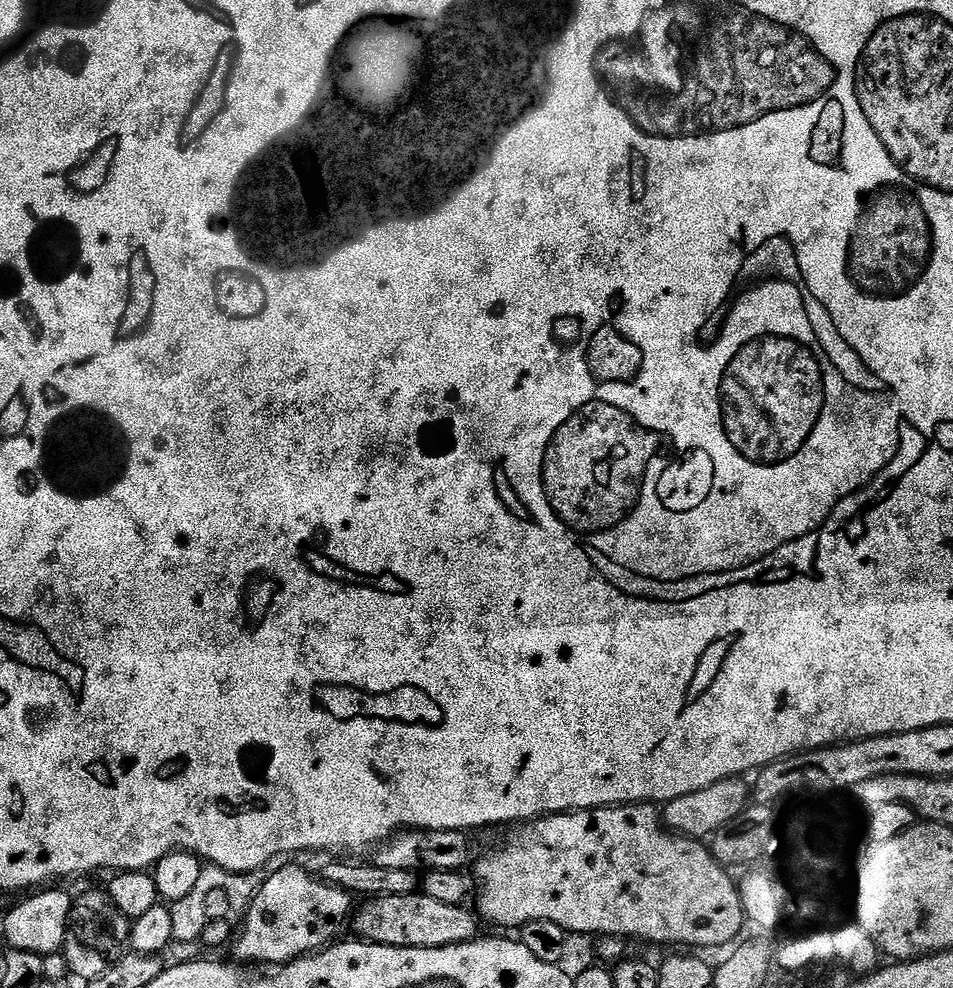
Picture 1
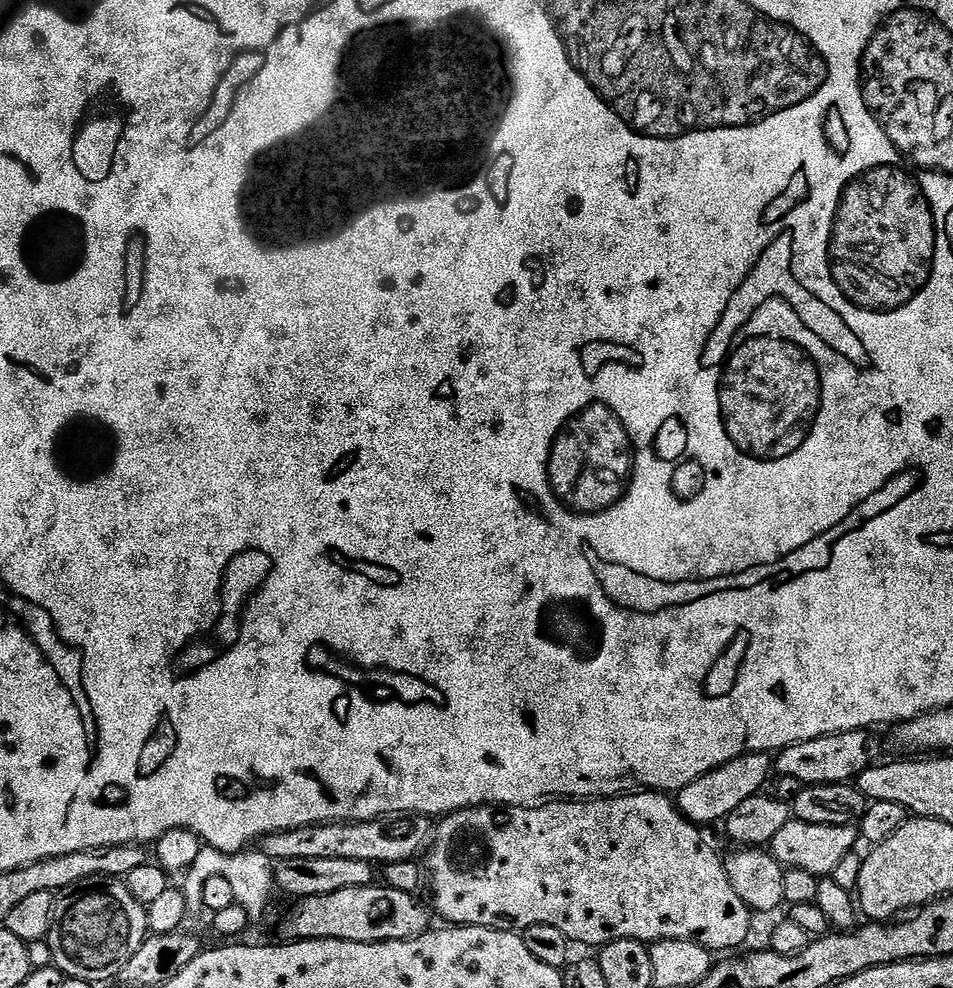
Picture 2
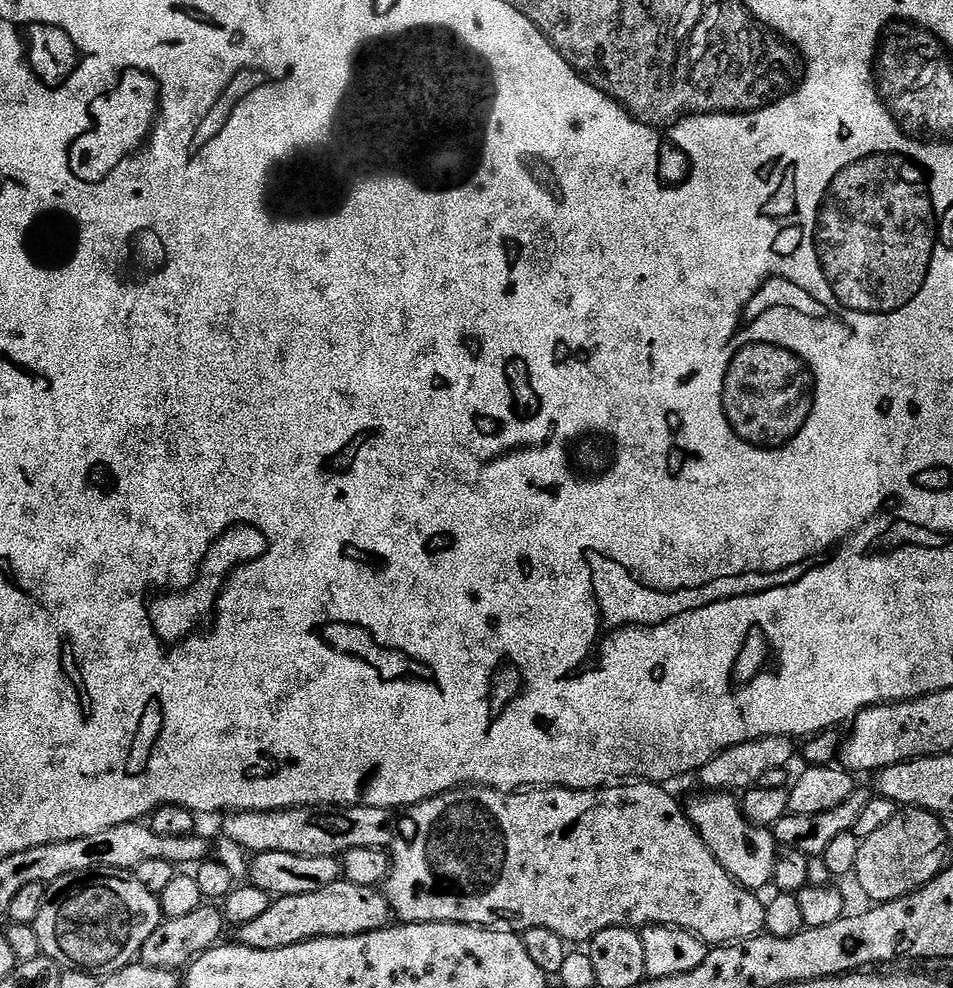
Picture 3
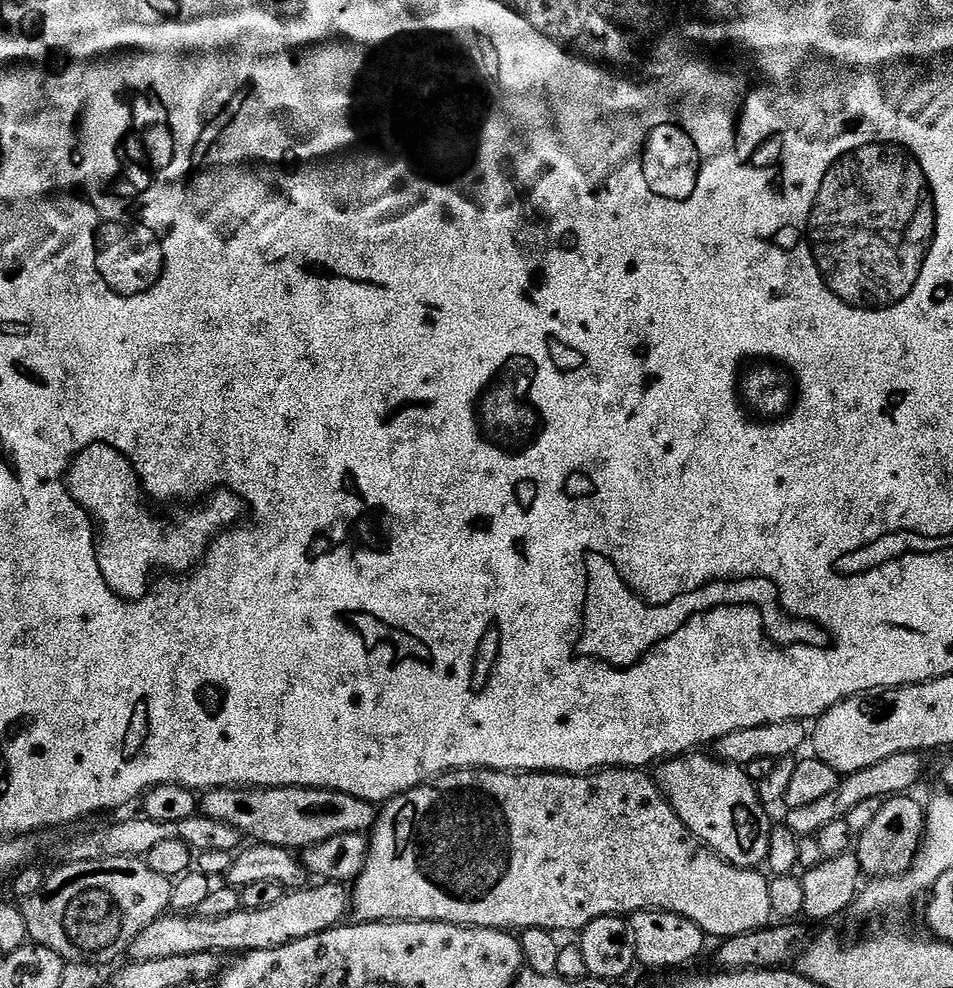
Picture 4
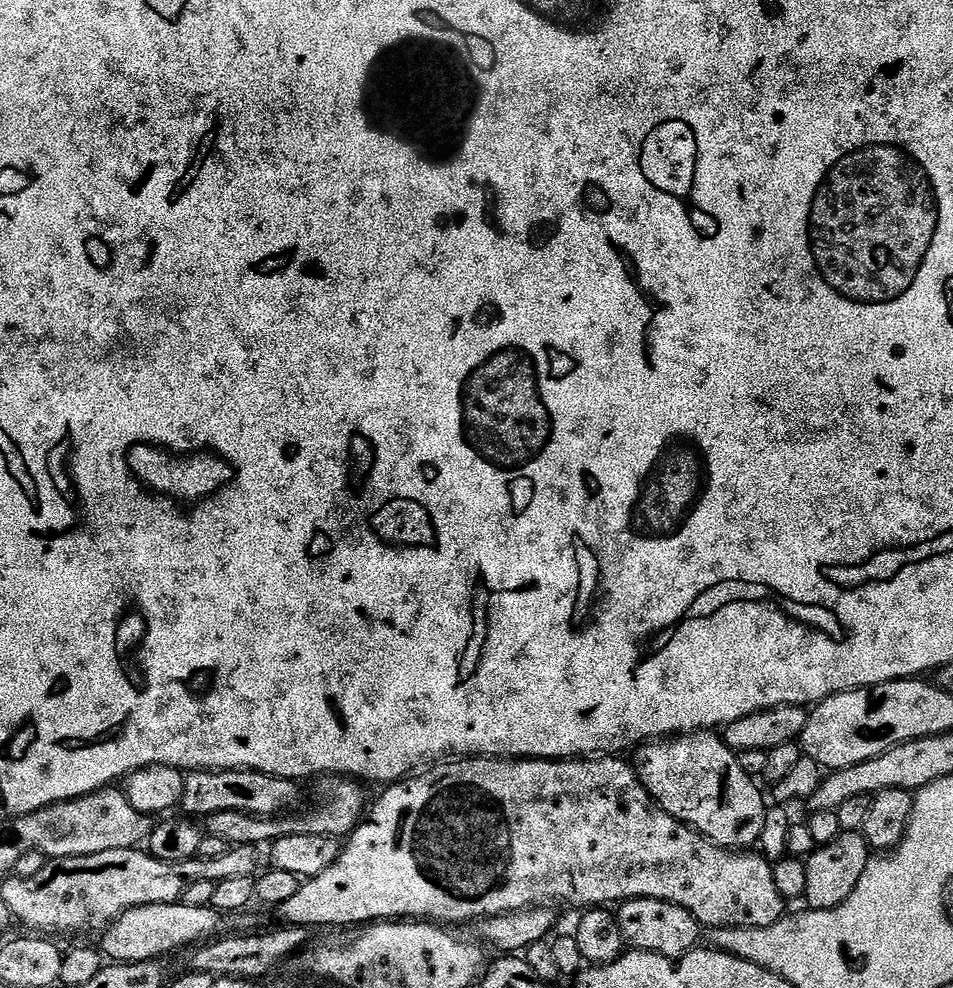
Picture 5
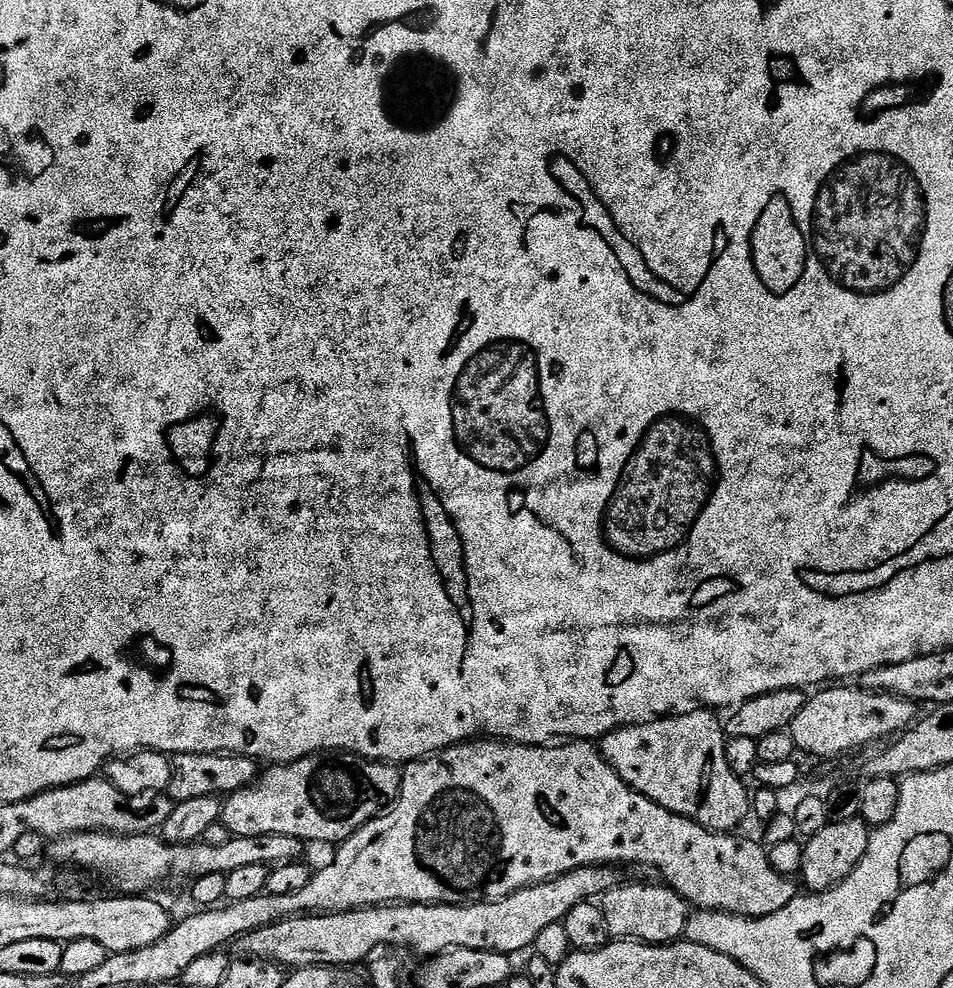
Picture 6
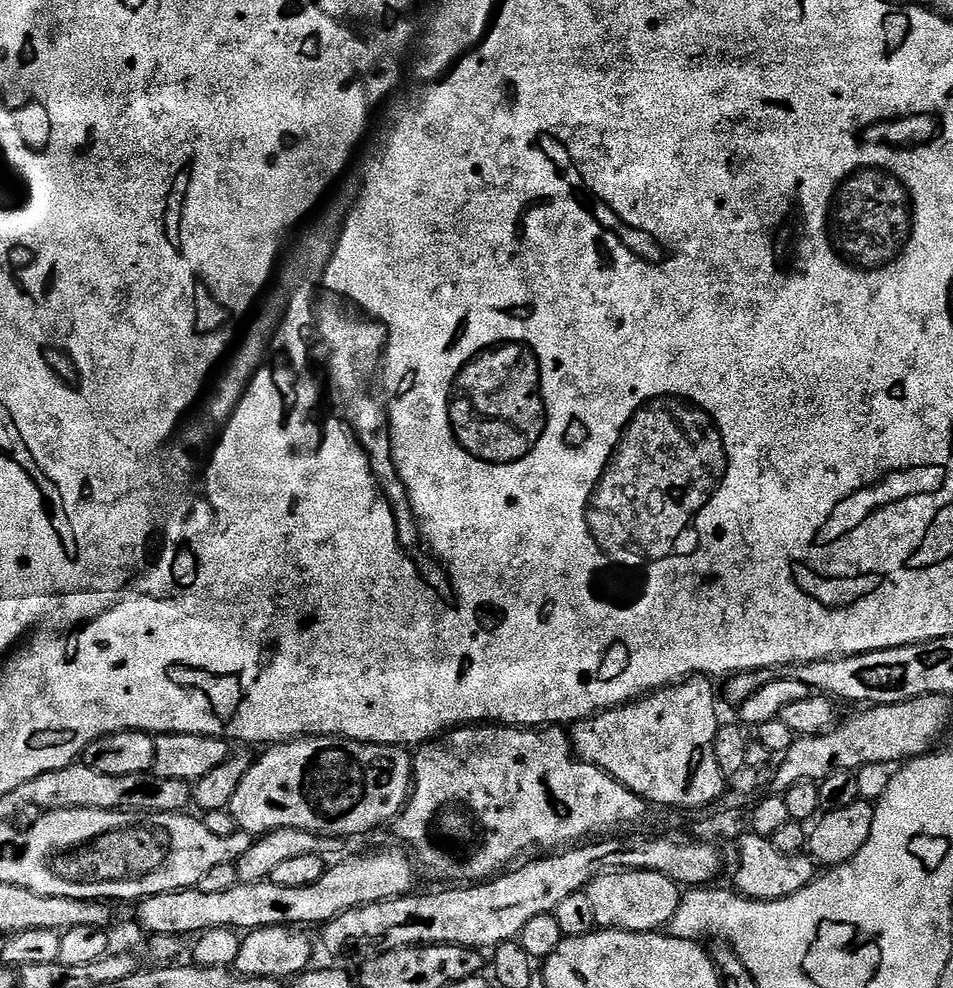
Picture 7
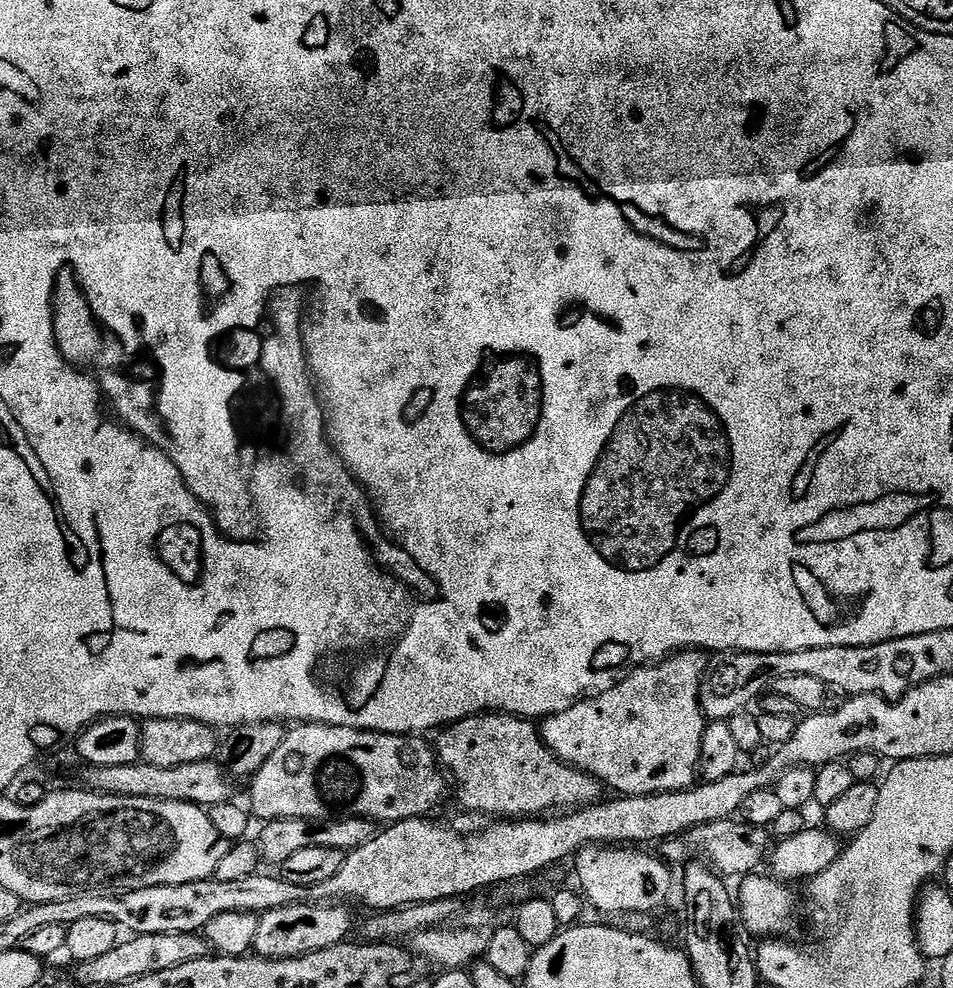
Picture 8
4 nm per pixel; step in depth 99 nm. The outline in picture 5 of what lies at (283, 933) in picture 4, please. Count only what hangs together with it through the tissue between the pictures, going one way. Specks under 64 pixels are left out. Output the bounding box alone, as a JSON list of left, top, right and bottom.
[102,902,221,964]

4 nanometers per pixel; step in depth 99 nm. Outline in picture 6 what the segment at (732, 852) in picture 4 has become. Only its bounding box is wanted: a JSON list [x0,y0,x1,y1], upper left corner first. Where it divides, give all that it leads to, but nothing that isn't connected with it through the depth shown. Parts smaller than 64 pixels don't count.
[598,706,750,833]

